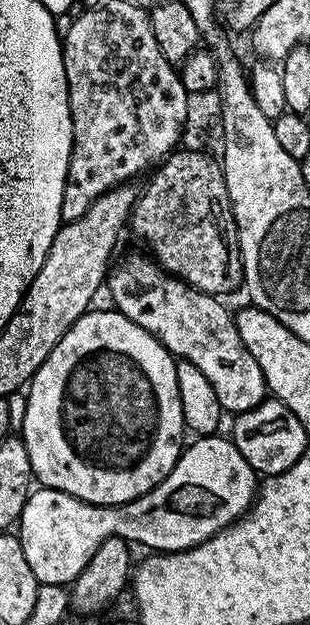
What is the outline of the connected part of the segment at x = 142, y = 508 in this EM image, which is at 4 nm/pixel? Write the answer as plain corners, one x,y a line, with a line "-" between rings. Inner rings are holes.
221,435
194,439
194,444
182,451
171,474
167,474
167,478
163,478
159,486
126,504
88,504
54,488
38,487
30,491
29,501
21,511
19,535
23,554
27,554
27,566
31,566
31,574
35,574
38,585
72,585
83,566
91,562
91,554
95,554
95,550
99,550
99,546
103,546
103,542
107,542
107,538
112,536
128,540
134,545
142,544
149,548
145,550
152,550
157,554
186,552
189,548
207,542
226,526
236,522
240,516
244,516
253,505
253,498
259,487
259,476
243,458
232,439
228,435

